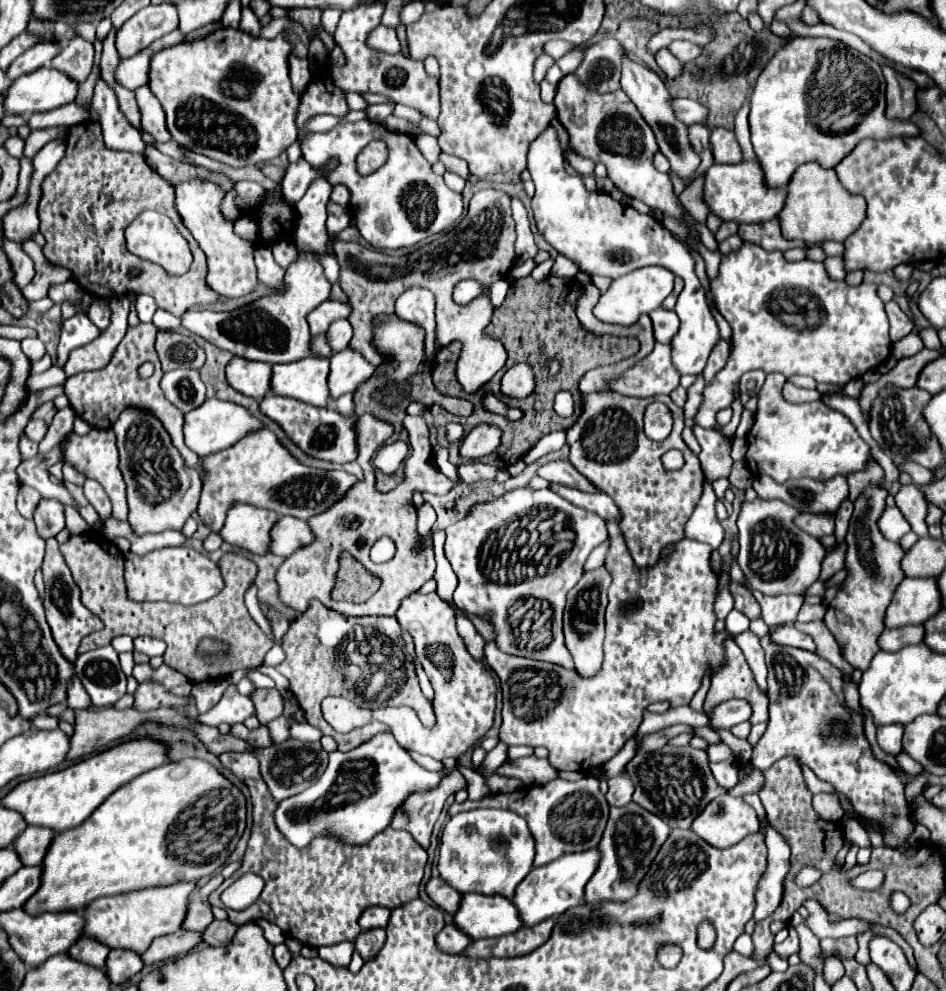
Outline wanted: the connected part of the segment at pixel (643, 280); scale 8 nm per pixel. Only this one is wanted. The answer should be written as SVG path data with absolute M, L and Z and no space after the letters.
M642 267L628 275L614 279L610 289L600 297L598 305L594 307L594 315L604 323L628 327L628 325L634 325L640 319L640 315L658 309L662 305L662 301L672 293L672 289L674 289L674 275L668 269Z

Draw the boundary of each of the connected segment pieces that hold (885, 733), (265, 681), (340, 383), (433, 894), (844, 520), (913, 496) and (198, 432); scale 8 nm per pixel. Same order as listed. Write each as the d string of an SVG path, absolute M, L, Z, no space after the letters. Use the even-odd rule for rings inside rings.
M884 725L878 727L876 741L884 753L898 755L902 751L902 733L904 733L904 725Z
M256 669L248 671L248 673L246 673L246 677L254 683L254 687L274 687L274 681L272 681L268 675L264 675L264 673L256 671Z
M350 347L340 353L334 353L330 357L330 375L328 375L330 405L328 407L332 407L342 395L352 393L372 373L374 373L374 365L370 365L360 353L352 351Z
M432 877L432 879L426 883L426 893L428 893L428 897L430 897L440 909L444 909L444 911L450 913L450 915L456 913L456 909L458 909L458 905L460 905L460 897L462 897L456 889L448 887L440 877L438 877L438 879Z
M849 498L843 501L840 508L838 509L836 513L835 518L835 535L836 535L836 543L827 549L827 552L832 551L836 545L839 545L842 543L842 541L845 541L846 533L848 531L850 519L852 517L853 513L853 502L850 501Z
M914 483L902 485L900 493L896 495L896 505L902 511L902 515L908 519L908 523L912 525L912 531L918 537L926 537L928 535L928 527L924 523L926 499L924 499L922 489L918 485L914 485Z
M206 399L204 405L184 415L184 441L198 457L226 449L254 429L262 429L262 423L256 417L252 417L244 407L220 399Z

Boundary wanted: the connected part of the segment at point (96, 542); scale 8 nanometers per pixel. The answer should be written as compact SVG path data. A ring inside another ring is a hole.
M98 531L70 535L70 539L60 545L60 551L72 571L74 581L78 583L78 587L82 591L82 597L80 597L82 603L90 611L94 611L94 615L100 615L100 619L104 623L102 631L90 633L88 637L82 639L78 653L110 645L110 641L118 635L130 635L132 639L140 637L140 635L156 637L168 645L166 653L164 653L166 655L164 663L170 665L172 669L184 673L188 680L190 679L189 682L194 684L194 682L200 683L209 680L210 677L217 679L228 676L238 669L258 667L263 664L266 653L272 647L272 642L263 631L260 631L260 627L254 623L254 619L250 617L250 613L244 605L244 595L246 595L248 587L254 583L258 567L252 559L248 559L236 551L228 551L218 561L218 567L220 567L220 573L224 579L224 589L216 597L212 597L204 603L198 603L194 607L184 607L184 605L166 603L166 601L148 601L148 603L146 601L142 601L142 603L128 601L128 589L126 589L124 577L122 577L122 553L110 539L106 539ZM202 639L214 639L224 645L232 645L234 653L229 655L226 653L220 661L210 659L210 657L198 657L198 643Z

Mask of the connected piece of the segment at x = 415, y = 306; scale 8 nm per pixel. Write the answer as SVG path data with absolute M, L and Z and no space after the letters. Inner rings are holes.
M412 287L406 293L402 293L396 301L396 315L404 321L410 321L414 325L424 327L425 356L428 364L433 361L435 344L435 298L428 289Z

